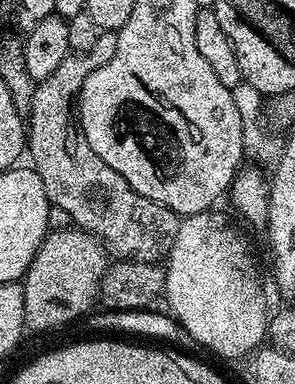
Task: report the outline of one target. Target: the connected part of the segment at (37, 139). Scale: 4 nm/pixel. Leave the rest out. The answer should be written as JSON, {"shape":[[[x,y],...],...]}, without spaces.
{"shape":[[[101,32],[91,50],[70,54],[66,60],[59,62],[51,78],[40,81],[34,87],[31,110],[27,117],[27,156],[28,159],[33,159],[31,167],[39,174],[49,203],[58,213],[64,214],[67,204],[71,204],[71,182],[67,180],[71,160],[65,146],[75,138],[85,137],[75,111],[75,101],[81,95],[83,82],[87,82],[87,74],[99,70],[99,66],[107,66],[107,62],[111,62],[111,54],[115,54],[116,45],[117,32]]]}

